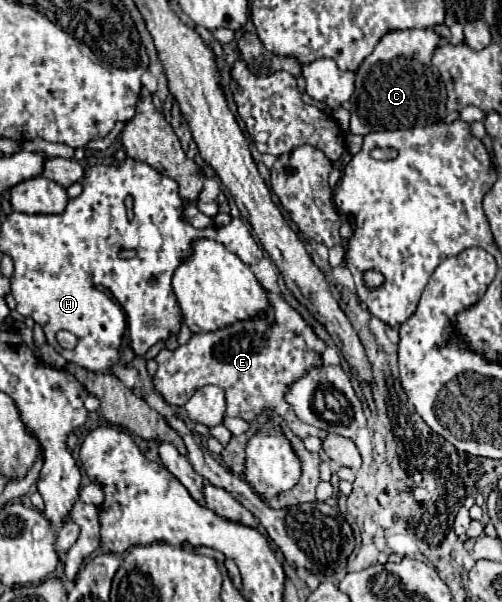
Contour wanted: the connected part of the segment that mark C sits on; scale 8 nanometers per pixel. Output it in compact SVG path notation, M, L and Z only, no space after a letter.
M409 29L409 31L389 31L381 37L373 53L361 63L357 69L355 93L351 97L351 125L349 131L355 135L367 135L373 131L385 129L407 129L407 127L423 127L439 123L445 109L445 85L437 67L433 67L433 47L439 45L439 35L433 29Z

